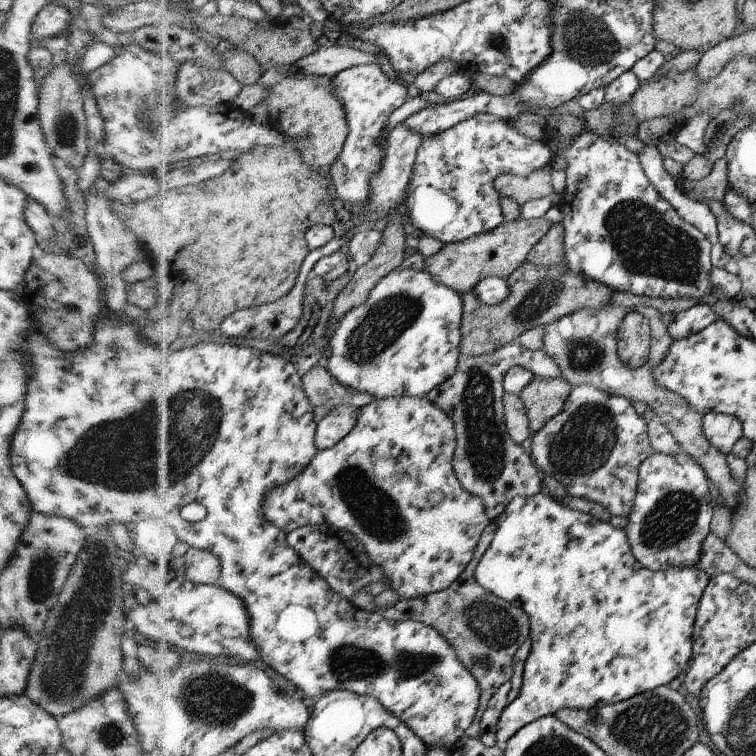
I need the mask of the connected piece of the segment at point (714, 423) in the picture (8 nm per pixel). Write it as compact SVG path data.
M709 413L704 416L704 432L709 442L728 455L734 444L743 436L742 422L725 413Z

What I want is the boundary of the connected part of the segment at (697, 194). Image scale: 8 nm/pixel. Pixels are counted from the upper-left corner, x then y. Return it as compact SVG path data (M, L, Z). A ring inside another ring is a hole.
M725 158L716 160L710 175L700 181L681 177L675 181L680 192L690 200L704 203L704 200L718 200L725 205L728 191L728 170Z

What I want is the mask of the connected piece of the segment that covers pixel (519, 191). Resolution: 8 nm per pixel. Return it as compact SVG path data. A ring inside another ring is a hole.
M546 166L539 173L528 178L518 175L502 174L496 179L496 190L502 198L511 198L520 207L530 201L550 198L555 194L551 184L553 168Z

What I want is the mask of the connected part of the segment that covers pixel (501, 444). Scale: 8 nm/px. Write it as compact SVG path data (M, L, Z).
M512 341L509 345L502 346L501 349L494 350L490 354L467 356L461 353L460 364L453 377L448 378L441 386L433 389L426 396L434 406L440 407L453 422L458 422L458 454L454 454L453 457L453 470L458 470L458 478L462 478L462 487L465 487L470 494L482 498L482 502L485 503L486 516L490 518L491 522L501 517L502 510L505 510L515 497L534 497L542 492L544 486L543 474L534 463L527 445L514 443L505 424L504 381L505 375L514 366L525 367L535 376L564 378L558 364L550 354L546 354L543 350L527 350L517 341Z

